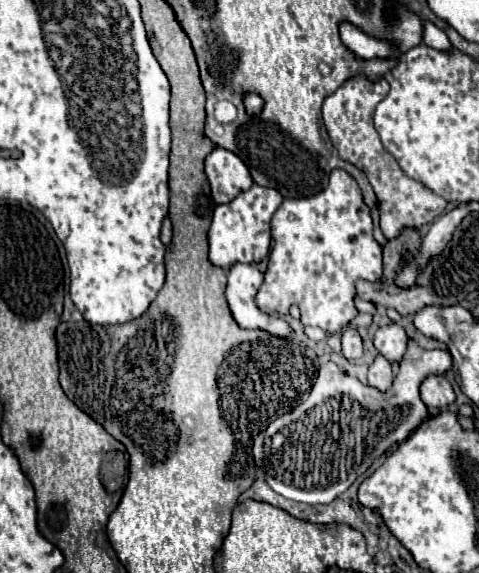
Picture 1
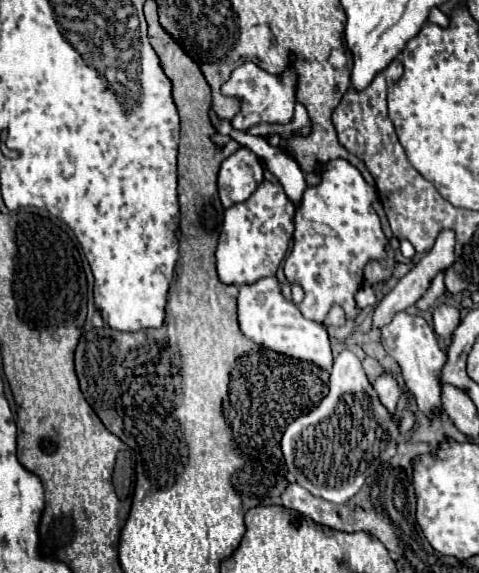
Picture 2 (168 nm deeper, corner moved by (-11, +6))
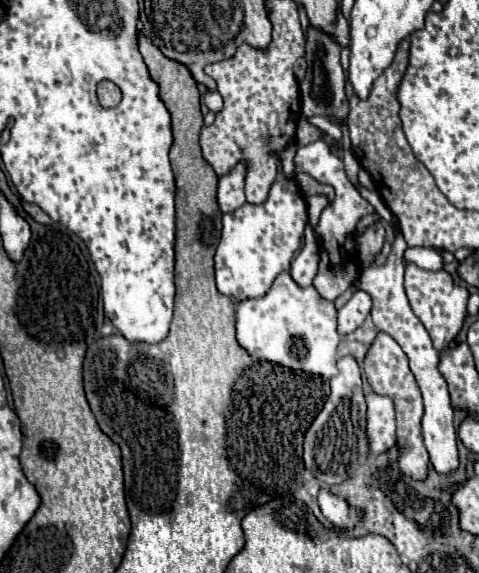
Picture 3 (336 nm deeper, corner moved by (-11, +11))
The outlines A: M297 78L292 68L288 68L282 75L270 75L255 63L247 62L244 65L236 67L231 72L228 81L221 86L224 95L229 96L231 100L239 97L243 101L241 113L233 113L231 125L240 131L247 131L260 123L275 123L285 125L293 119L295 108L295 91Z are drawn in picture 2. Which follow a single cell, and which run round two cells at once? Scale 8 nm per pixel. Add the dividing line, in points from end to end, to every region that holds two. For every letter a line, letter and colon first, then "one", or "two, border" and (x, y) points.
A: one

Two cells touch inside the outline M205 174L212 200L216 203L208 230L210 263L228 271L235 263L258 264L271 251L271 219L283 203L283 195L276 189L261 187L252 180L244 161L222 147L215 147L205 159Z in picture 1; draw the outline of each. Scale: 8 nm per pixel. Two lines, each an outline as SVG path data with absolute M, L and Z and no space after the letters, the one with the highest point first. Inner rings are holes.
M218 146L205 159L205 174L216 206L230 203L254 184L244 161L232 151Z
M254 182L248 191L243 191L235 199L214 209L208 230L210 263L228 271L235 263L258 264L271 251L271 219L283 203L283 195L276 189L261 187Z

